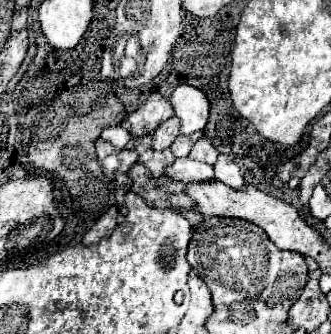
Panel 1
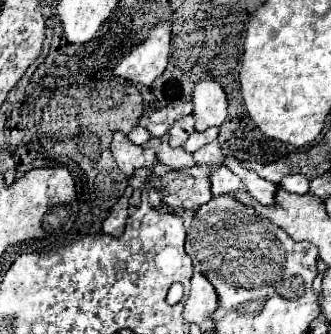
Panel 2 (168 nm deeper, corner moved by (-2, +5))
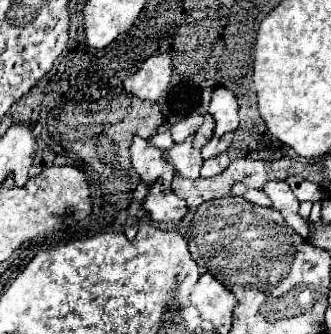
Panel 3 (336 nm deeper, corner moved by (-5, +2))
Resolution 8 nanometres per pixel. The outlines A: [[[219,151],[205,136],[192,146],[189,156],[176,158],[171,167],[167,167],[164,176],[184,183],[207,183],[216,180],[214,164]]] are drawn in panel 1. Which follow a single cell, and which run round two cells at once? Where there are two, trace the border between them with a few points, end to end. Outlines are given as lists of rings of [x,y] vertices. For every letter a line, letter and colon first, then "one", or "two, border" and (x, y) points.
A: two, border (188, 156), (207, 162), (212, 166)

